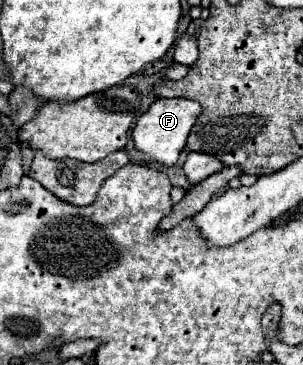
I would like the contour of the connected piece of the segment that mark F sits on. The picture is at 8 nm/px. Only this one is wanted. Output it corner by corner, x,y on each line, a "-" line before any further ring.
160,98
160,100
156,100
138,118
138,122
132,130
132,140
134,140
136,150
140,150
142,154
150,156
152,160
156,160
164,166
174,166
178,162
180,152
184,150
188,132
190,132
192,124
196,122
196,118
200,116
200,112
202,112
202,108
194,100
186,100
186,98

